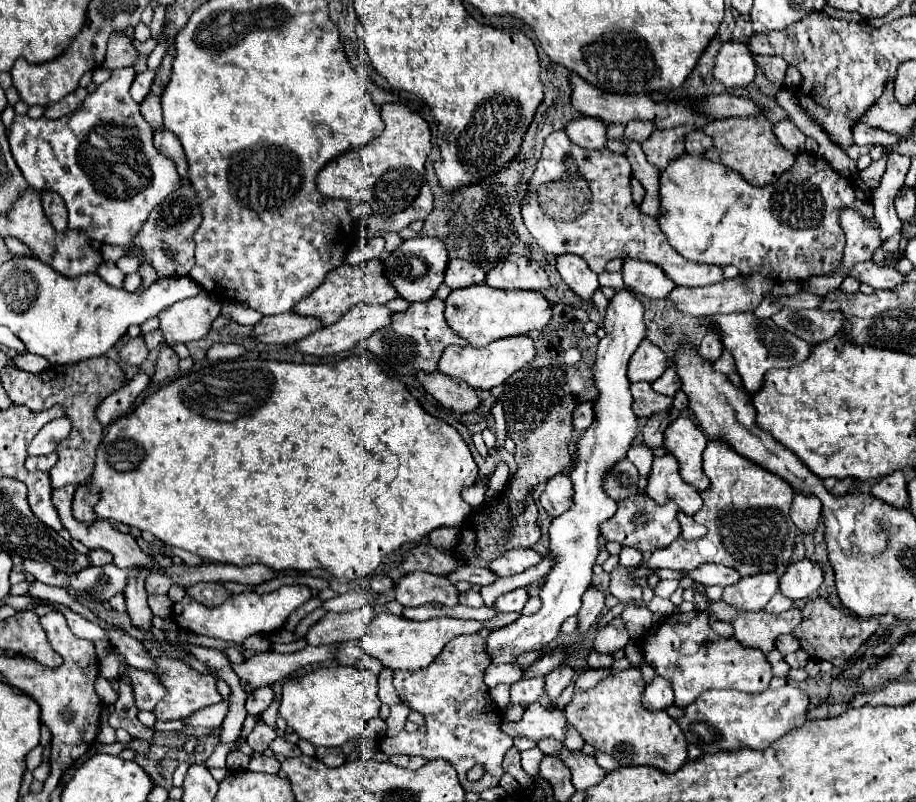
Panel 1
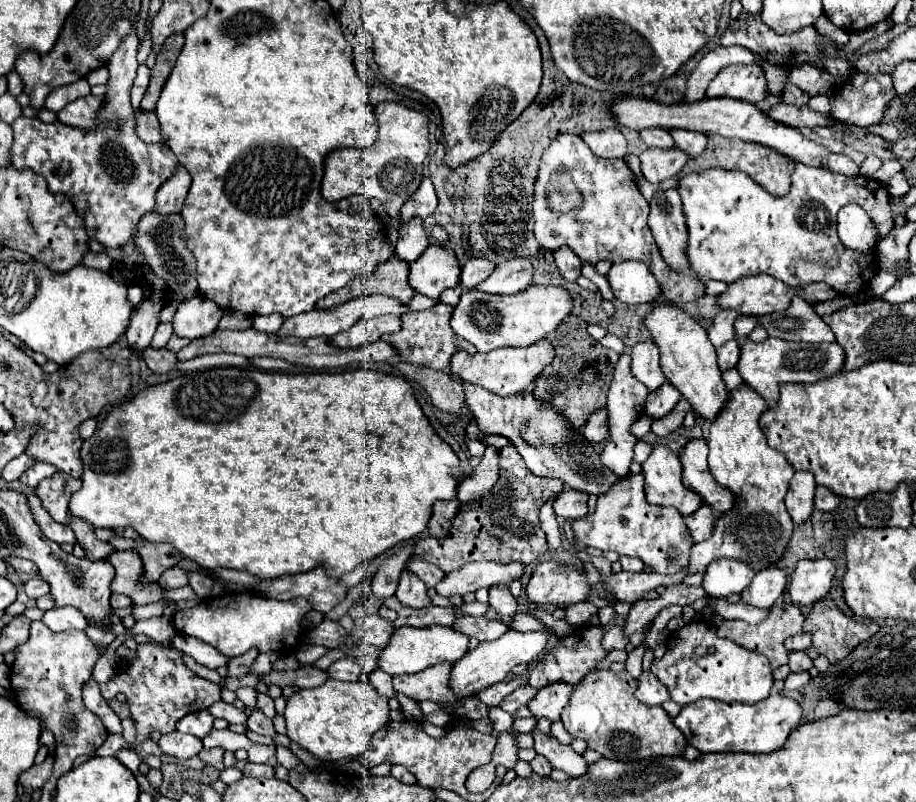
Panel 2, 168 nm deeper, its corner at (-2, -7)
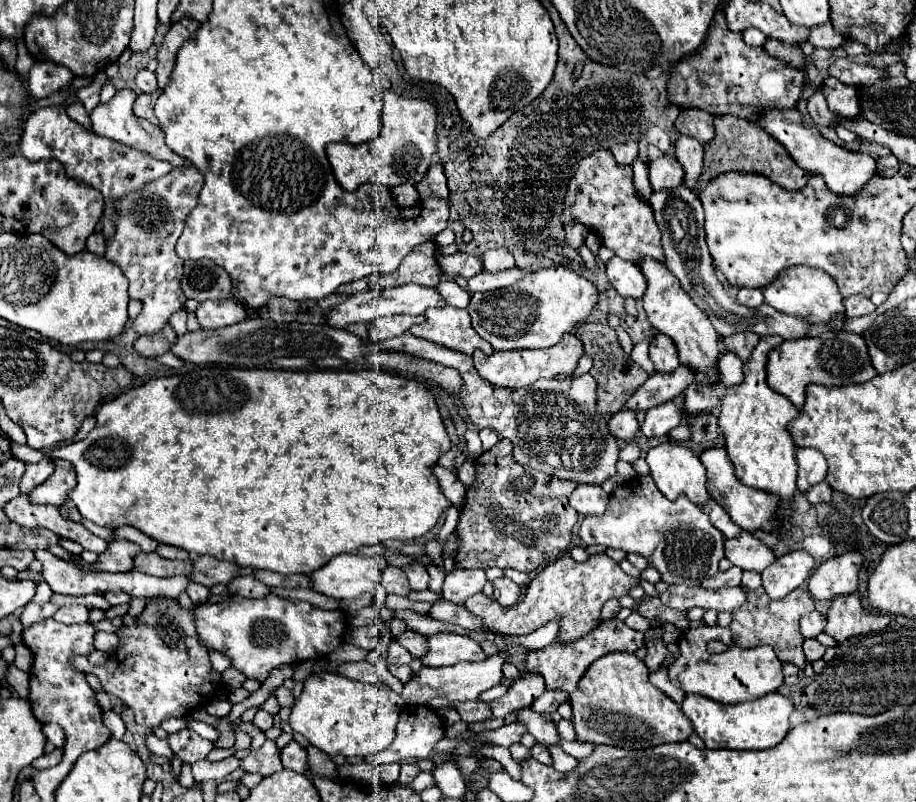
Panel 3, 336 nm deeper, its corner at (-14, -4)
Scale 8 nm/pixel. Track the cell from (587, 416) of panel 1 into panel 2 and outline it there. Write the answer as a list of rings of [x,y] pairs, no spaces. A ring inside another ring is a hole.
[[[606,409],[592,413],[592,417],[588,419],[588,425],[584,427],[584,437],[590,443],[600,443],[608,439],[608,411]]]

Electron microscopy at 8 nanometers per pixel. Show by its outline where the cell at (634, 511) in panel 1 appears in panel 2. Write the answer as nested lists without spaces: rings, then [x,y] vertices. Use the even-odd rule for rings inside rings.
[[[642,473],[626,475],[598,497],[592,515],[572,523],[576,545],[598,547],[600,551],[616,551],[618,555],[638,557],[654,573],[676,575],[690,565],[694,539],[684,525],[682,515],[672,507],[652,507],[644,497]]]

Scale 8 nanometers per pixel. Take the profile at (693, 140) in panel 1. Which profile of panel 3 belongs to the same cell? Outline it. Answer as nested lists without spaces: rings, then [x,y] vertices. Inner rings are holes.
[[[684,108],[680,112],[680,116],[676,118],[676,128],[682,134],[688,134],[692,138],[696,138],[700,144],[708,144],[714,138],[714,116],[704,112],[704,110],[696,110],[696,108]]]

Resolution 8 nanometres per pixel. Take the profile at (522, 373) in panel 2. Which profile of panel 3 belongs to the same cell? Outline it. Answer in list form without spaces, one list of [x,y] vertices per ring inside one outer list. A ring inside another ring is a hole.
[[[566,334],[558,346],[550,346],[550,348],[542,348],[542,350],[510,350],[510,352],[494,352],[490,356],[486,356],[482,350],[476,350],[472,354],[474,358],[474,366],[480,372],[480,376],[484,376],[488,382],[492,382],[494,386],[500,388],[510,388],[510,390],[520,390],[524,386],[532,386],[536,380],[540,378],[554,378],[558,374],[570,374],[574,372],[574,368],[578,366],[580,356],[584,354],[584,346],[582,342],[572,336]]]

